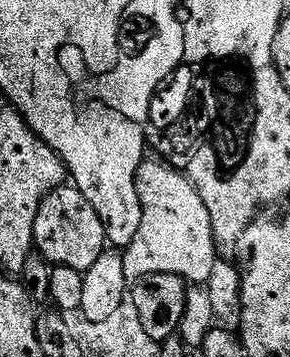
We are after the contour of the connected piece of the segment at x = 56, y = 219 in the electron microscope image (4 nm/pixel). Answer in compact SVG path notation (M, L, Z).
M70 184L48 193L37 211L33 230L33 245L45 260L52 266L64 265L73 267L78 273L86 273L93 263L97 263L104 250L108 248L105 227L101 227L101 219L97 219L97 211L81 195L81 191Z

